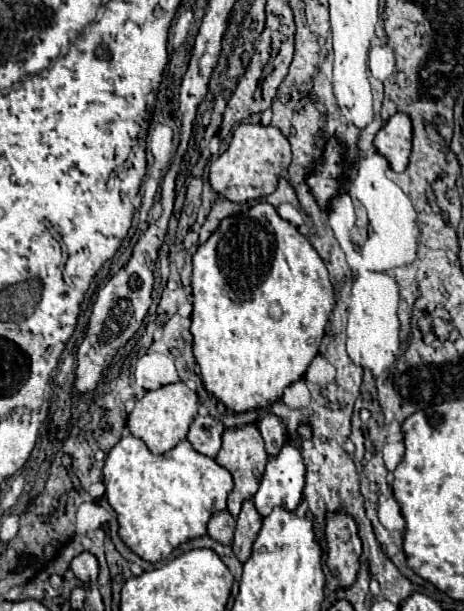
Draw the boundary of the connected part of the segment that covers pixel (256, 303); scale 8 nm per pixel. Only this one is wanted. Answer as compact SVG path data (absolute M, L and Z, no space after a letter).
M256 203L246 213L226 217L220 223L220 227L212 233L212 237L204 245L198 247L192 263L194 263L194 273L192 273L194 311L192 311L192 327L190 327L190 333L194 339L192 351L196 357L196 363L200 365L200 377L202 377L202 383L204 383L208 395L212 395L216 401L220 401L226 409L230 409L234 413L246 413L250 409L270 407L274 401L278 401L282 397L286 387L290 387L292 383L302 379L310 361L318 355L318 347L320 347L320 341L324 337L324 327L326 327L328 317L334 309L334 289L332 289L332 283L328 279L328 271L326 271L322 259L318 257L314 247L308 243L308 239L296 227L292 227L288 221L278 217L276 209L270 203Z

